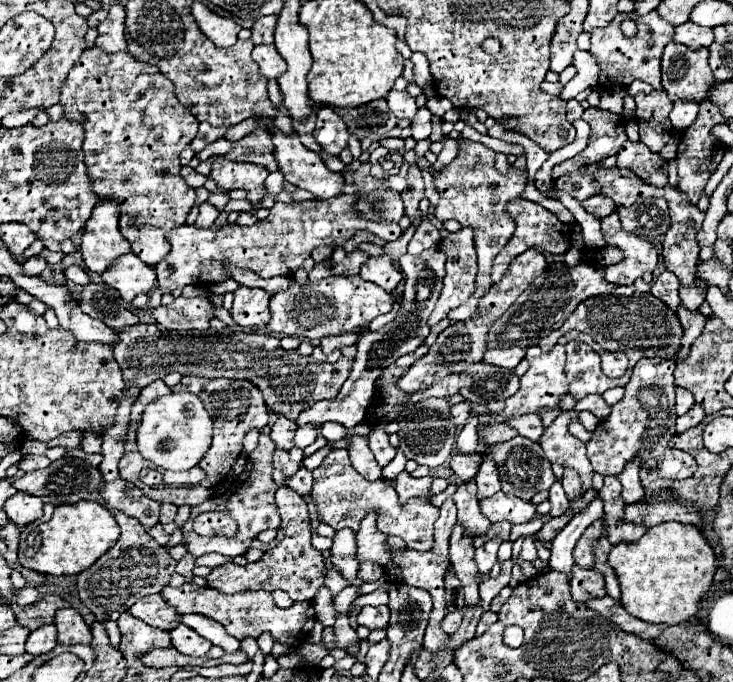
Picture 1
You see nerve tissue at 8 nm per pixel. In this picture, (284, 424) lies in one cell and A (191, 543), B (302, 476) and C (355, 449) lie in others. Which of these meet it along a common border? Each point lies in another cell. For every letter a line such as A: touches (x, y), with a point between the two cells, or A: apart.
A: touches (273, 441)
B: apart
C: apart

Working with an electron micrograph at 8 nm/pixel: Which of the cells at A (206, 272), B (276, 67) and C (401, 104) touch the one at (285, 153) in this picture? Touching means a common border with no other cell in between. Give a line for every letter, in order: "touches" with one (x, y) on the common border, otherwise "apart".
A: touches (331, 197)
B: apart
C: apart

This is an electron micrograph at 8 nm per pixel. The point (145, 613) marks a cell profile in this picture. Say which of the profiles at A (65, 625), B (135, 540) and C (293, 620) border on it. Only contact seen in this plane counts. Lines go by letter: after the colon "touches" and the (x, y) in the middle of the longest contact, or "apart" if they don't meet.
A: apart
B: touches (141, 597)
C: touches (168, 604)

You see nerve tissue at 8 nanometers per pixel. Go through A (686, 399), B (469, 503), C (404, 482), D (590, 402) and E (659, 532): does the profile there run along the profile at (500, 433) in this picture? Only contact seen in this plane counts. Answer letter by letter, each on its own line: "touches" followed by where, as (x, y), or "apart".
A: apart
B: apart
C: apart
D: apart
E: apart

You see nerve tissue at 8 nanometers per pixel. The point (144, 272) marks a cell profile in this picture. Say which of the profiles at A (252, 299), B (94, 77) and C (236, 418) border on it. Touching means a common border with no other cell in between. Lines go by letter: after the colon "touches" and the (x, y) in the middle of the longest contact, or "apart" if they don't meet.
A: apart
B: touches (141, 259)
C: apart

